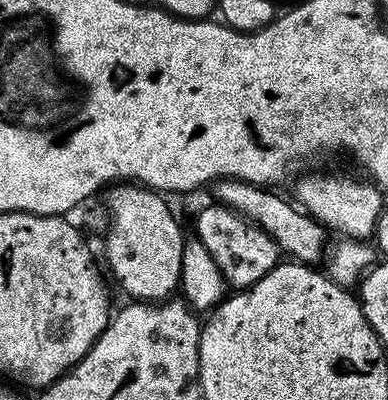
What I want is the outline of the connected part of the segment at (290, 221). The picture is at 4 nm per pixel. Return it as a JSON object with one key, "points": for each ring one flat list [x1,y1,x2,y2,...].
{"points":[[235,177,224,178,212,186,216,204,225,205,228,209,234,209,239,215,267,231,271,239,276,243,278,250,285,253,286,258,302,265,316,266,317,260,324,258,327,253,325,247,325,236,327,230,321,222,302,211,292,200,284,201,283,198,269,187,252,185,249,181,238,181]]}

